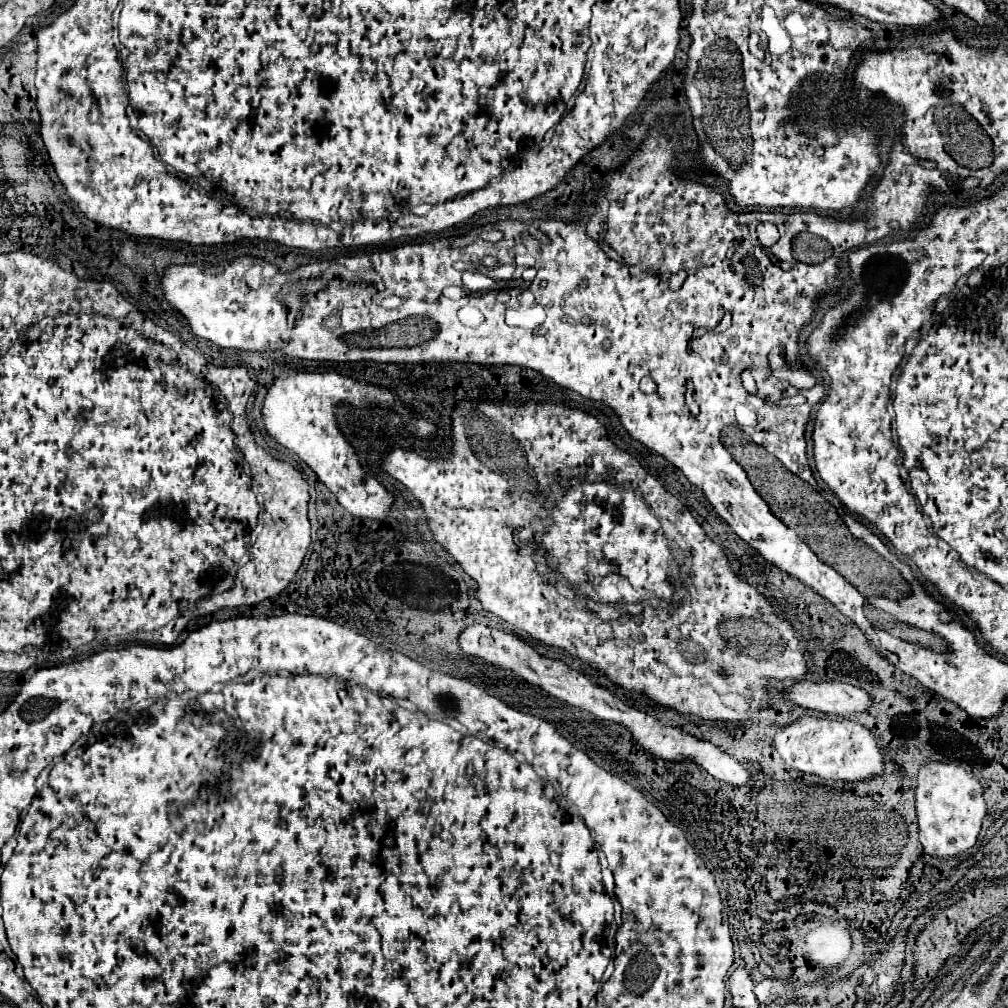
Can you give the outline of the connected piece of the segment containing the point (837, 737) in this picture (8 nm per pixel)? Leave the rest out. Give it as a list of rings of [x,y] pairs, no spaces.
[[[803,716],[795,724],[779,730],[773,744],[791,768],[797,768],[805,774],[815,774],[825,780],[863,782],[883,774],[881,768],[875,768],[875,750],[879,750],[875,736],[869,728],[853,720],[827,720]]]

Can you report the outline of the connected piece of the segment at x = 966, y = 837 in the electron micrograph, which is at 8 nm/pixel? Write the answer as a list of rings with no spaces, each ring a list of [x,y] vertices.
[[[931,762],[921,766],[917,776],[915,800],[917,800],[915,808],[919,824],[919,842],[925,854],[947,860],[965,854],[969,848],[975,846],[983,818],[987,814],[987,806],[983,800],[981,782],[973,778],[967,770],[943,762]]]

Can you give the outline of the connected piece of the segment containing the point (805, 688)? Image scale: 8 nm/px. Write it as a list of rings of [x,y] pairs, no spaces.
[[[797,682],[793,690],[785,694],[793,704],[801,708],[811,708],[835,718],[849,718],[853,714],[867,712],[873,698],[851,684],[843,682]]]

